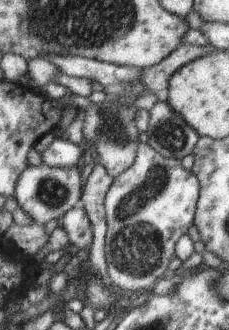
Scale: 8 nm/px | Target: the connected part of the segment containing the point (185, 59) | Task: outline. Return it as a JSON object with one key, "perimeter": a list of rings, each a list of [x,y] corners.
{"perimeter":[[[179,45],[176,51],[168,55],[160,63],[153,67],[141,69],[139,72],[139,82],[144,83],[142,93],[153,93],[158,101],[166,101],[167,82],[173,72],[181,66],[188,64],[191,60],[213,52],[213,48],[208,46]]]}

